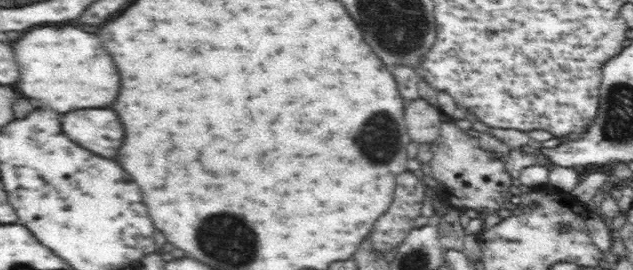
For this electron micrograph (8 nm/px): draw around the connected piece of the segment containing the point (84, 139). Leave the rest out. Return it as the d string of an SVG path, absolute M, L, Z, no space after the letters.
M111 109L73 111L61 119L63 133L69 139L81 141L81 147L97 155L107 155L107 159L113 159L115 151L119 151L119 143L123 143L123 127L119 127L119 117Z

